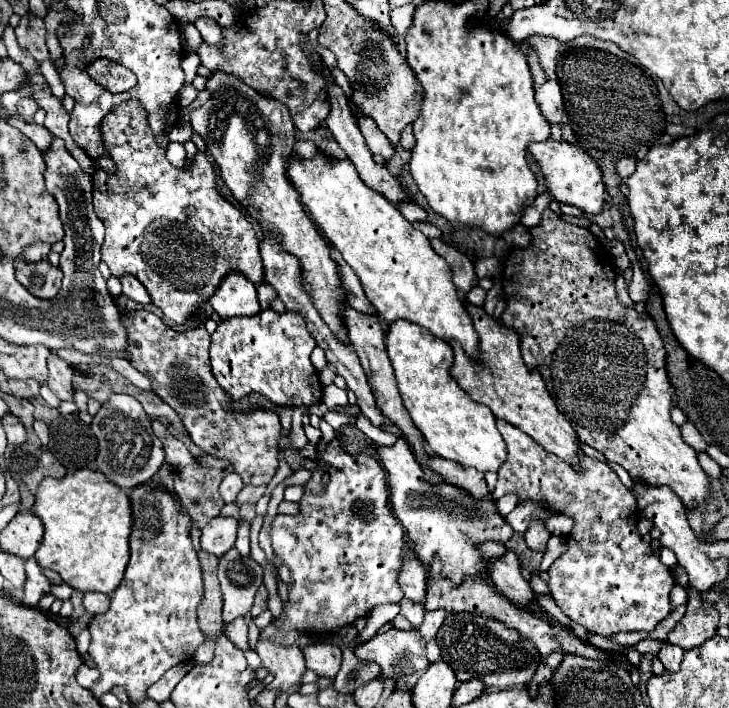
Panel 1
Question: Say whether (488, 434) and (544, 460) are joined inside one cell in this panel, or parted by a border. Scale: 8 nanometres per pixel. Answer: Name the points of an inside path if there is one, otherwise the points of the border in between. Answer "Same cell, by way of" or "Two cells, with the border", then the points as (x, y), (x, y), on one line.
Two cells, with the border (497, 420), (498, 431), (502, 435), (502, 439), (504, 439), (507, 447), (506, 460), (497, 472)

